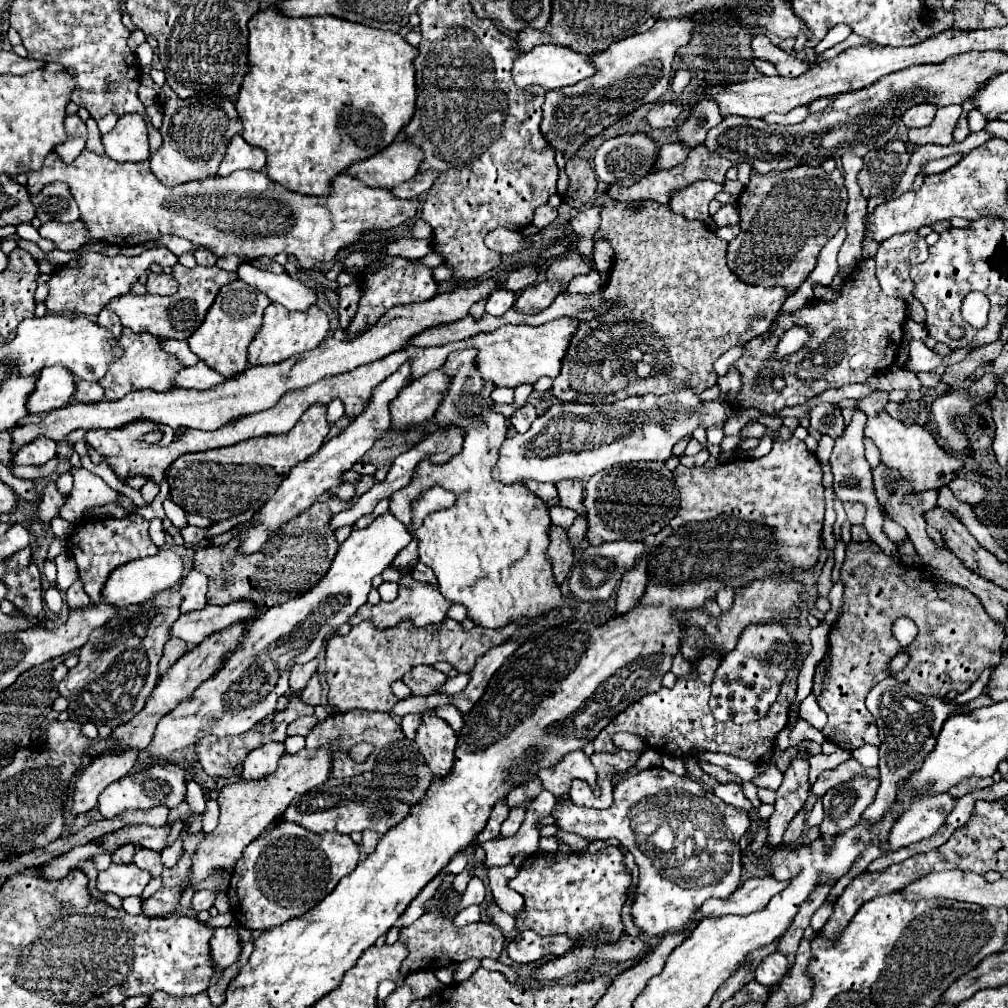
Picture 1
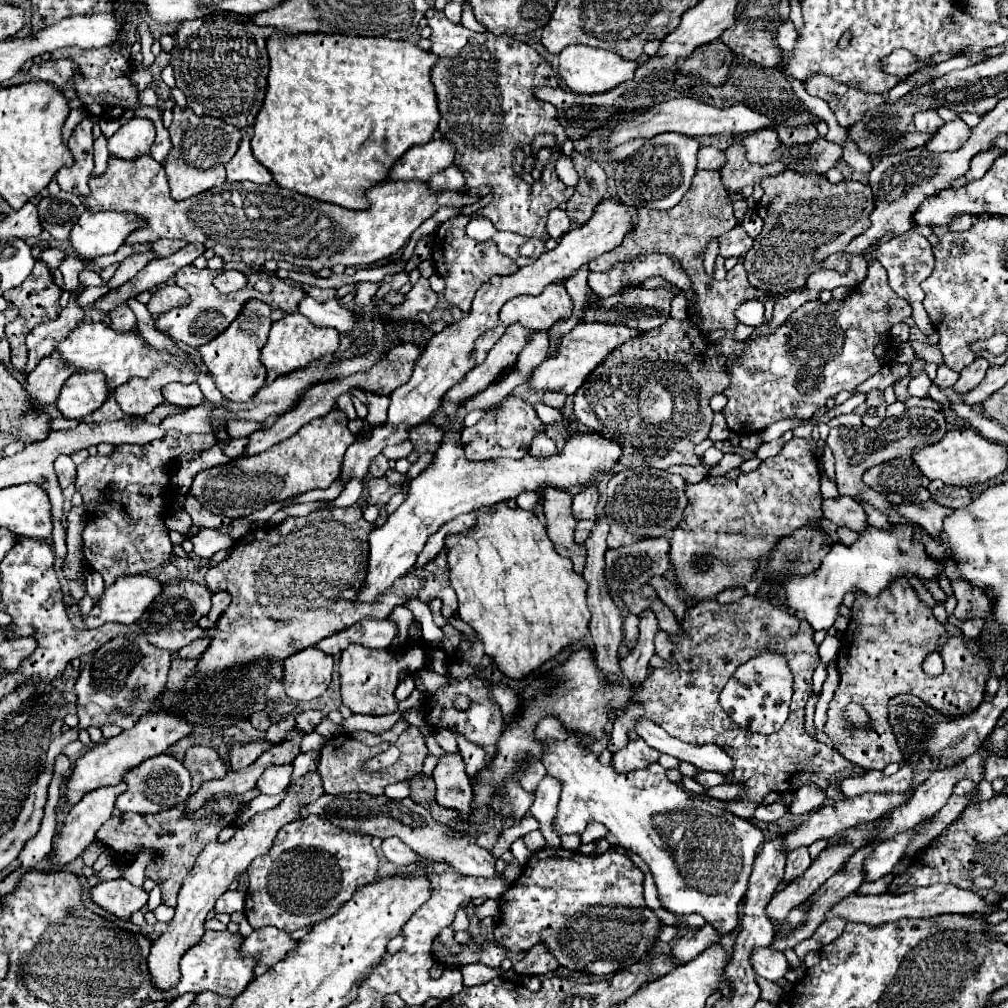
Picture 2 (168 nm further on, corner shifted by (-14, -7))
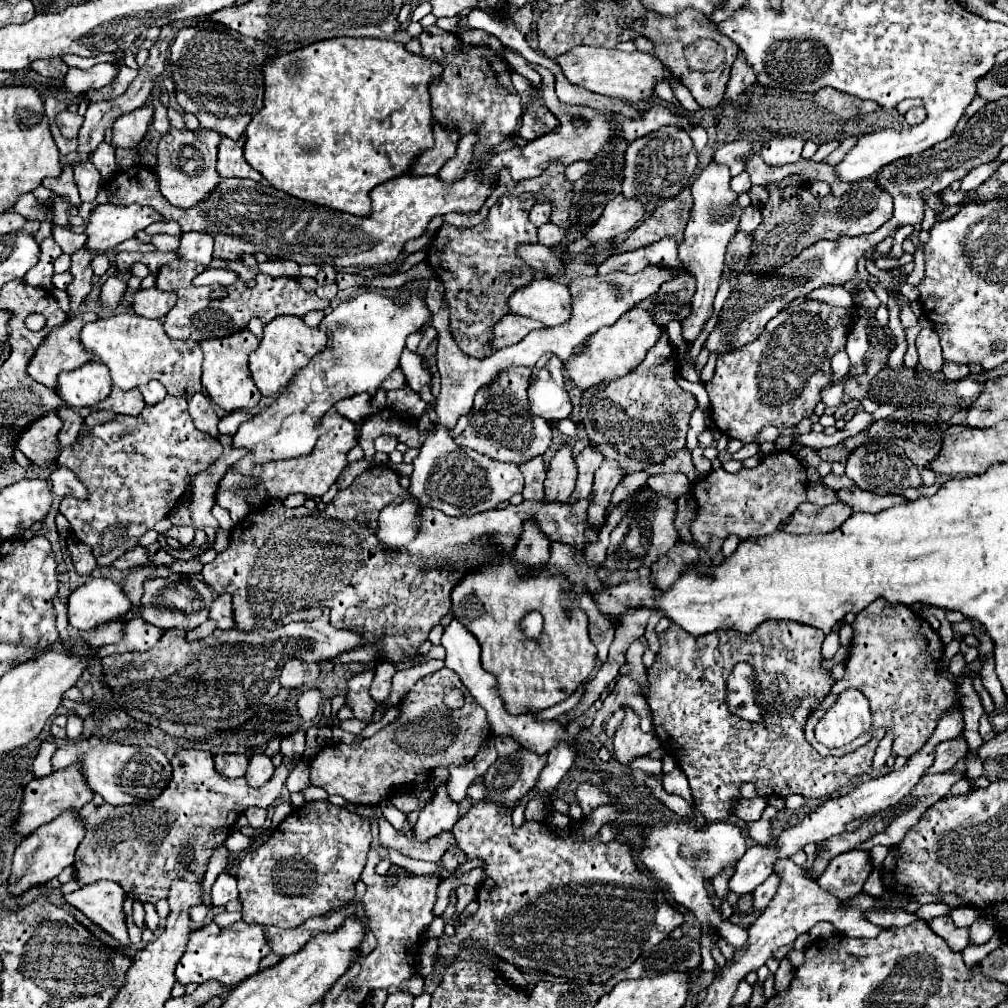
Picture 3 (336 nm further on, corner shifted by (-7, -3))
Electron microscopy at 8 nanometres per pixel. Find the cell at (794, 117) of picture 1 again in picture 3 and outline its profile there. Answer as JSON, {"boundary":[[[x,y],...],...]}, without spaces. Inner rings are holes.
{"boundary":[[[771,137],[761,145],[761,157],[767,165],[785,165],[799,161],[805,141],[799,137]]]}

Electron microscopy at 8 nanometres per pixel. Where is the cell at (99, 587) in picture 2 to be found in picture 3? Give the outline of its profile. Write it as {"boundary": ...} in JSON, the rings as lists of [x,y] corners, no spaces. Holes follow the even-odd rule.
{"boundary":[[[69,537],[69,539],[67,539],[67,549],[69,549],[69,553],[71,553],[71,559],[73,559],[75,571],[77,571],[79,575],[89,577],[91,571],[97,567],[95,557],[93,557],[93,553],[89,551],[89,547]]]}

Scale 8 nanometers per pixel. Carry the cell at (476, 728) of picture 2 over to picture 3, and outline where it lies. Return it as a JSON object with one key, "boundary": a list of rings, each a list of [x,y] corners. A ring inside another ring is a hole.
{"boundary":[[[447,667],[419,679],[405,697],[421,697],[421,705],[443,705],[441,713],[415,721],[393,721],[373,737],[343,745],[329,743],[311,761],[311,785],[323,787],[329,795],[341,795],[355,805],[377,805],[381,799],[403,787],[415,787],[427,779],[427,773],[439,765],[463,765],[471,761],[477,749],[489,739],[487,713],[479,707],[469,691],[463,687],[459,675]],[[449,687],[459,687],[465,693],[465,705],[461,709],[449,709],[443,703],[443,693]]]}

